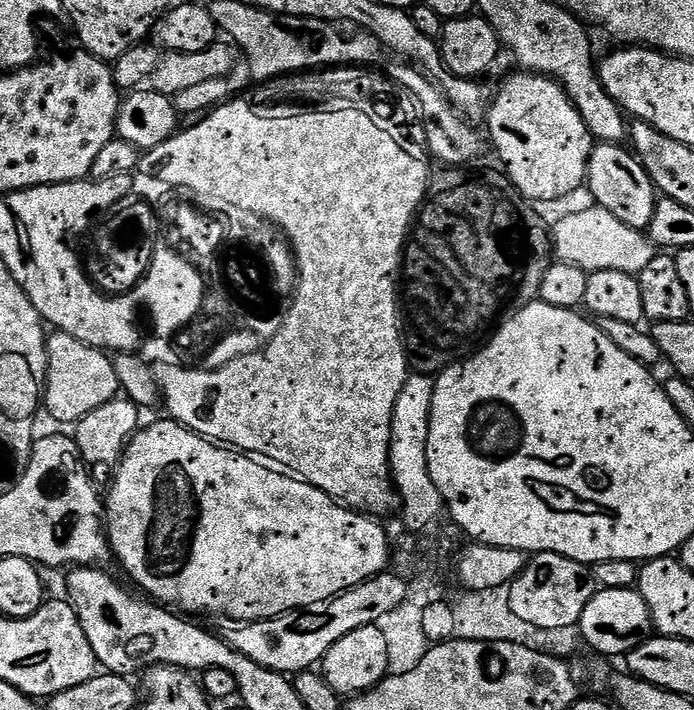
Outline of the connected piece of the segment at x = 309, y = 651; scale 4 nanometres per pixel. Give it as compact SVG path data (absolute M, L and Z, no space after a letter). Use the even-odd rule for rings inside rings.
M385 570L379 576L362 582L350 590L340 592L336 596L326 598L322 602L314 602L305 608L296 608L292 612L286 612L282 616L275 616L273 620L253 620L245 623L237 630L233 636L230 636L232 647L237 648L250 662L258 662L258 666L269 668L275 672L285 674L299 674L315 669L323 661L324 655L327 654L346 634L350 634L359 628L370 628L376 625L378 618L390 610L402 605L408 600L409 581L403 580L400 576L395 576L392 570Z

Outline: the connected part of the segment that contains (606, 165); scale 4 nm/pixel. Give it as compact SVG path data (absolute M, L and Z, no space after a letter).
M597 143L592 149L592 156L588 159L588 179L586 181L587 191L592 191L592 196L599 207L610 210L618 222L626 222L631 228L647 229L648 223L654 218L658 193L655 184L646 174L646 170L640 165L639 160L627 147L619 144Z

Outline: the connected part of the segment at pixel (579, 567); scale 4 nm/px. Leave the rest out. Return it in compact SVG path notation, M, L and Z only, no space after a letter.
M537 552L527 561L523 572L508 584L510 610L525 622L542 630L579 625L586 602L598 590L589 565L553 552Z

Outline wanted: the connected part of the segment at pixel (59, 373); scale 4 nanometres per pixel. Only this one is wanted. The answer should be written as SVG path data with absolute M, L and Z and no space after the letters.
M53 331L47 337L48 379L44 385L43 407L60 424L75 425L84 416L114 400L120 392L118 374L114 374L113 357L107 351L78 342L65 332Z

